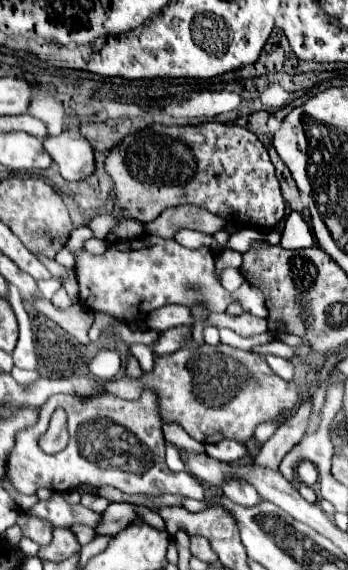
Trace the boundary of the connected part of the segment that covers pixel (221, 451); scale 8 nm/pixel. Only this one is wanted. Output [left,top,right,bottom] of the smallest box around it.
[206,439,248,463]

